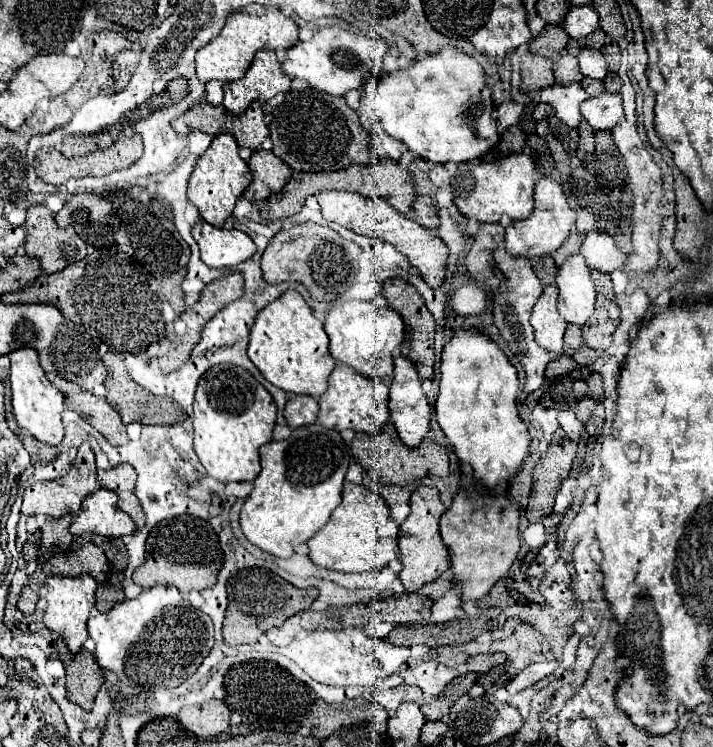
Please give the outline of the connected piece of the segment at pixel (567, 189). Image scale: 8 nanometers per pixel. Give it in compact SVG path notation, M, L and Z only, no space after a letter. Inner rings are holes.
M555 116L537 124L537 136L541 136L555 160L555 168L561 176L563 192L569 206L577 214L577 232L587 234L591 230L615 234L631 234L633 220L633 192L625 184L625 162L621 156L613 156L613 136L609 132L595 132L583 119L581 130L571 130Z

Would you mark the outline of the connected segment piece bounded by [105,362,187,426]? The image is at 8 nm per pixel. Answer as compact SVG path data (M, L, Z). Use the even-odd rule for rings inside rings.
M117 362L117 368L107 368L109 376L105 380L107 402L121 414L125 424L179 424L187 420L187 414L177 404L165 402L139 402L137 384L129 378L125 362Z

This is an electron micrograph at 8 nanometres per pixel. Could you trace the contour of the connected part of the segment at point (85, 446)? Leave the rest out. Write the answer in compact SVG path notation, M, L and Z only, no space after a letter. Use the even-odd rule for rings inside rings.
M83 442L77 450L77 458L71 466L71 470L57 478L57 480L51 480L51 482L37 482L33 486L29 486L23 494L23 506L21 506L21 512L25 516L33 516L33 514L45 514L45 516L51 516L51 518L61 518L65 514L77 514L79 512L79 506L81 502L99 488L99 480L97 480L97 466L95 466L95 454L89 446L89 442Z

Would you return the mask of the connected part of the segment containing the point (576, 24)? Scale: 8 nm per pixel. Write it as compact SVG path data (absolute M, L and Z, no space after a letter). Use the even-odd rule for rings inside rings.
M575 6L567 12L563 28L571 38L585 38L599 28L599 16L591 6Z

